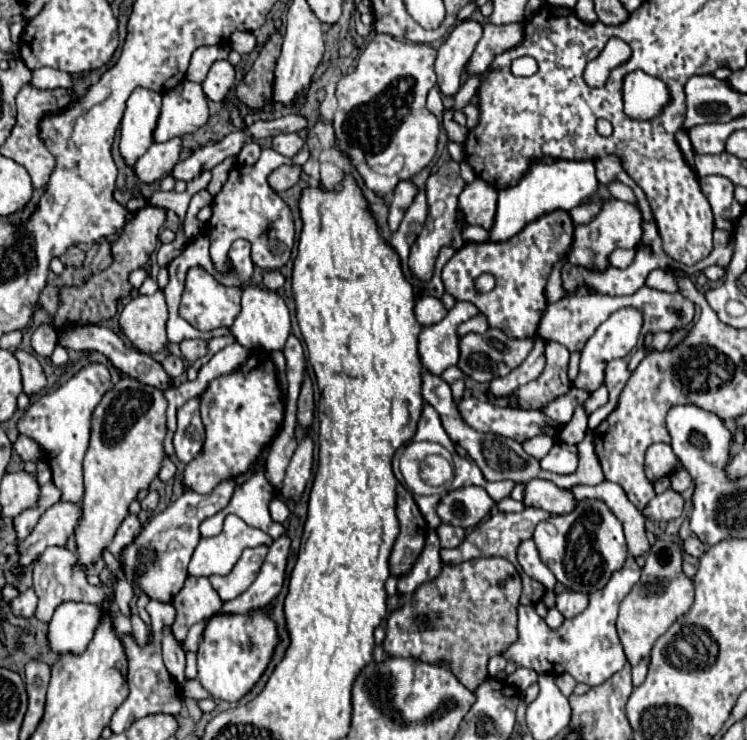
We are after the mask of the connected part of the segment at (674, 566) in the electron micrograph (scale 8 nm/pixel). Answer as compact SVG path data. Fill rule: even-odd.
M658 539L650 551L646 557L646 565L642 569L642 579L634 585L634 589L622 601L620 615L616 621L616 629L618 629L620 641L624 645L624 653L632 665L636 665L642 657L650 655L654 641L680 615L684 615L694 601L692 581L682 571L682 547L674 541ZM650 551L654 553L656 563L662 563L662 565L650 565Z

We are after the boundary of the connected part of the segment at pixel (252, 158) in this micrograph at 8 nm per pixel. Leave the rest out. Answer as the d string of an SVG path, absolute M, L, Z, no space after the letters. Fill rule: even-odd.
M250 141L250 143L246 143L246 145L242 147L242 151L238 153L238 163L240 163L240 165L254 165L254 163L260 159L260 153L262 153L260 145L258 145L256 141Z

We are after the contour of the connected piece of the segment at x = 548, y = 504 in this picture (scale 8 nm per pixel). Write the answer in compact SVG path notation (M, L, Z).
M530 479L524 487L524 505L526 507L540 507L554 515L570 513L576 505L576 499L568 489L560 489L554 483L544 479Z

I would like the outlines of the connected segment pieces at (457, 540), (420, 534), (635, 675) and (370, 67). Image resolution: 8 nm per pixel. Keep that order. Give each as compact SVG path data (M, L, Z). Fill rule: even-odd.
M442 523L436 531L438 531L442 547L458 547L466 537L466 531L462 527L454 527L454 525L444 525Z
M398 485L396 515L400 521L400 535L398 535L392 555L390 555L390 571L394 577L402 577L412 569L414 561L418 559L418 555L424 547L428 525L420 513L420 509L416 507L412 493L402 485Z
M642 659L642 661L632 669L632 683L634 683L634 685L640 685L640 683L646 679L646 673L648 673L648 659Z
M374 35L364 53L360 55L354 73L344 75L336 85L338 109L332 123L336 133L336 147L352 161L366 187L372 189L378 197L388 197L396 189L396 183L412 179L436 155L440 123L426 109L426 95L436 85L434 61L436 49L432 49L430 45L402 43L390 35ZM396 159L402 159L402 167L394 167Z

